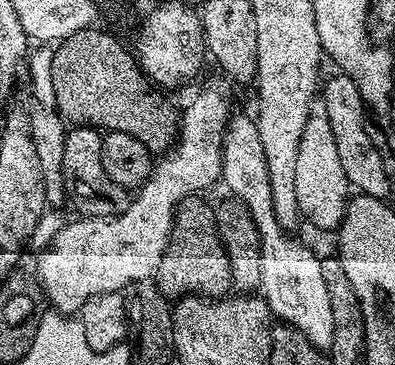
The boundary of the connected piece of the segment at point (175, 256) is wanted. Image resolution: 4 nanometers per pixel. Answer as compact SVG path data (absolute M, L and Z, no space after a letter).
M194 193L182 199L173 215L173 230L169 232L169 248L157 266L155 282L170 300L180 299L183 293L203 293L204 295L222 295L234 290L231 277L231 261L227 261L227 253L221 244L219 229L215 221L215 207L211 202L204 203L200 194Z

